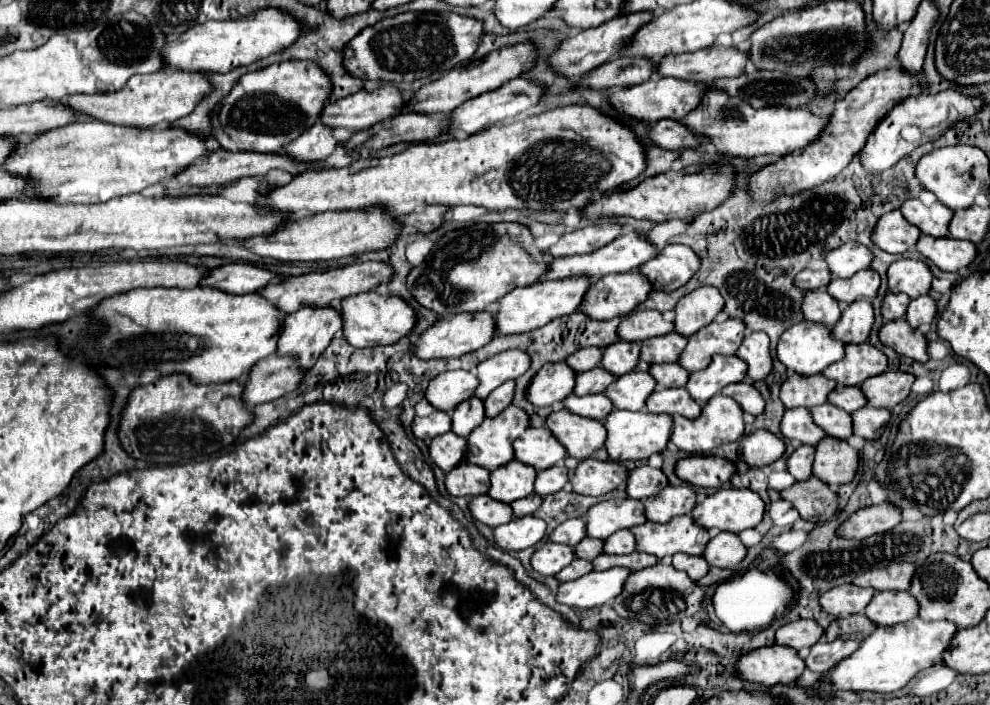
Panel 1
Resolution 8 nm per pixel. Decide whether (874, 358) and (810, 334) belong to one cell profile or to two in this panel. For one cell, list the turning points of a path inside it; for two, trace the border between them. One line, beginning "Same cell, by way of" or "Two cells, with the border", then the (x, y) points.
Two cells, with the border (822, 374), (822, 371), (824, 371), (826, 367), (829, 367), (830, 365), (832, 365), (832, 363), (840, 361), (840, 359), (844, 358), (845, 344)

